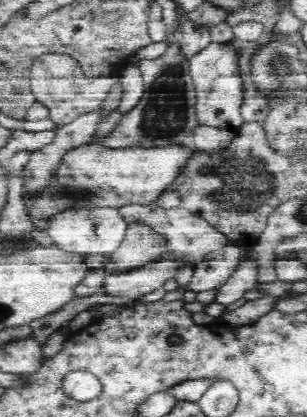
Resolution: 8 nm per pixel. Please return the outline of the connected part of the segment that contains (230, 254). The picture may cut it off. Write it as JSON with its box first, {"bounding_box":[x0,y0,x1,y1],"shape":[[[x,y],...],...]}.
{"bounding_box":[187,243,243,292],"shape":[[[232,243],[224,245],[224,258],[221,260],[204,258],[196,263],[192,272],[192,278],[187,286],[188,291],[204,292],[222,287],[222,284],[232,277],[232,274],[242,260],[241,252],[243,248]]]}

